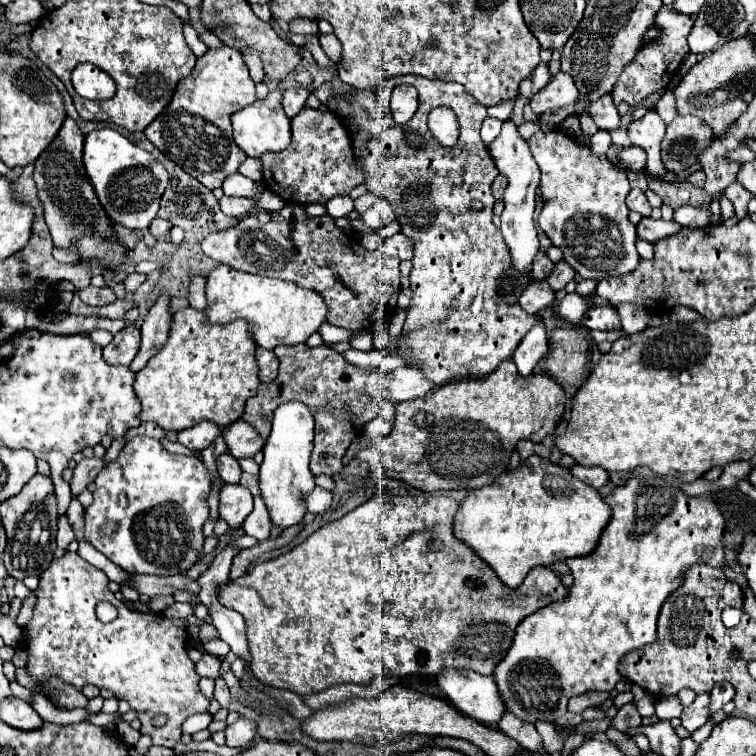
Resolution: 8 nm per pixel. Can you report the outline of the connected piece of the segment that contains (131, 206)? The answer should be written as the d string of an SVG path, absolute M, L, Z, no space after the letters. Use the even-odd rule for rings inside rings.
M98 128L86 134L84 140L84 166L86 174L98 194L108 216L122 226L144 230L156 218L160 198L170 182L170 176L162 164L152 164L154 156L132 144L114 128Z

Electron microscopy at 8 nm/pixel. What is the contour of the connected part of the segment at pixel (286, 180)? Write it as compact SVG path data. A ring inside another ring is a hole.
M302 108L292 118L292 144L286 150L262 156L264 186L284 202L326 204L334 196L346 196L364 182L364 172L354 162L354 152L344 126L328 110Z

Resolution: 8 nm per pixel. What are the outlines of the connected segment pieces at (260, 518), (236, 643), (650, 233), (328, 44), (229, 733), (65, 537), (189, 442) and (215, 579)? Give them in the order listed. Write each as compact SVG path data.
M254 496L254 510L244 520L242 528L248 536L254 536L258 540L266 540L270 536L272 522L270 522L270 514L266 510L266 504L264 504L262 496Z
M226 610L226 616L212 616L212 624L218 630L220 638L224 638L224 642L230 644L232 652L248 662L250 656L248 656L248 644L246 644L244 618L234 610Z
M642 218L640 224L636 226L638 230L638 238L646 240L646 242L656 242L664 236L670 236L670 234L676 234L682 226L676 224L676 222L664 222L664 220L654 220L654 218Z
M320 34L320 46L322 46L322 50L326 52L326 56L332 62L338 62L340 60L342 48L340 48L340 42L338 42L338 38L334 34Z
M238 718L224 732L226 732L226 746L242 748L256 736L256 722L248 718Z
M62 514L62 518L58 520L58 548L66 550L66 546L74 540L74 530L72 524L68 522L68 516Z
M202 420L202 422L198 422L198 426L178 432L178 442L190 450L204 450L206 446L212 444L212 440L218 434L220 434L220 428L214 426L214 422Z
M232 548L220 552L214 558L212 566L204 574L200 574L200 578L198 578L198 584L200 584L198 596L200 596L202 604L206 604L212 612L216 612L216 610L222 608L220 602L218 602L218 598L216 598L216 592L218 592L218 586L226 584L226 580L230 582L230 564L232 564L232 558L236 554L238 552L232 550Z

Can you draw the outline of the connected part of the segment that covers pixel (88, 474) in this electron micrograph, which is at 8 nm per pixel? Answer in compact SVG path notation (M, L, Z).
M90 456L90 458L82 458L82 462L76 464L74 468L74 478L70 482L72 488L72 496L78 496L78 492L82 492L90 482L94 482L94 478L98 476L98 472L104 468L104 456Z

